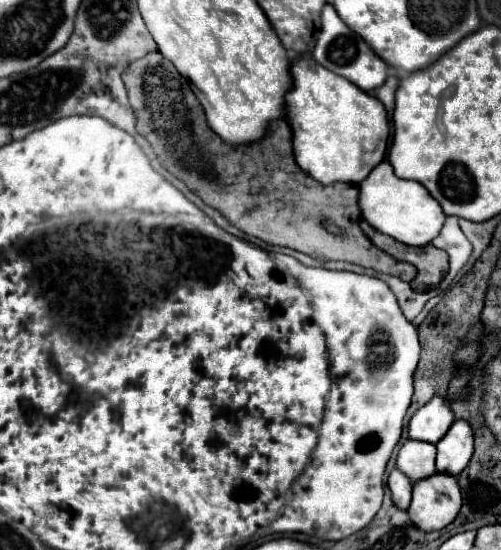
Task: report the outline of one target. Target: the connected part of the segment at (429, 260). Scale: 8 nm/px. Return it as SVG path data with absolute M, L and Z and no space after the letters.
M361 221L361 229L371 239L371 243L377 245L381 251L393 255L397 261L405 261L417 267L417 277L411 281L411 287L415 291L427 291L439 285L439 281L447 275L447 253L445 251L433 245L425 245L425 247L403 245L383 233L377 233L365 221Z

